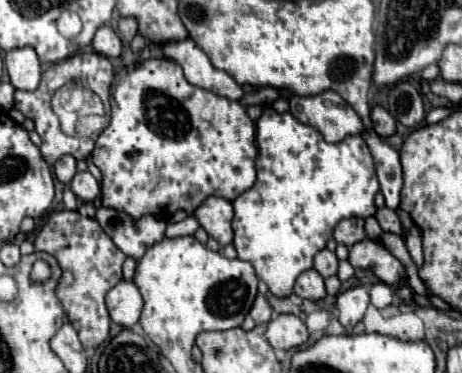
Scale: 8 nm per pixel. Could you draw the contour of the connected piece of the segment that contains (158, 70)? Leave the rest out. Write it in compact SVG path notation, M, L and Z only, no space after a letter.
M148 59L136 63L128 75L118 81L112 93L112 119L96 141L92 161L102 171L102 205L116 211L124 211L138 219L142 215L156 215L170 219L178 209L186 213L210 195L224 197L228 201L242 195L256 181L256 145L254 145L254 121L246 115L240 101L214 95L186 81L182 67L172 59Z

